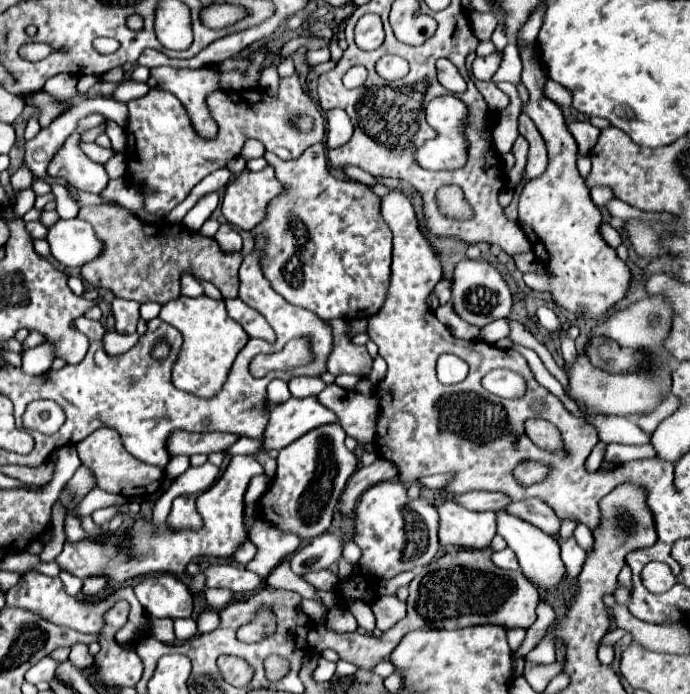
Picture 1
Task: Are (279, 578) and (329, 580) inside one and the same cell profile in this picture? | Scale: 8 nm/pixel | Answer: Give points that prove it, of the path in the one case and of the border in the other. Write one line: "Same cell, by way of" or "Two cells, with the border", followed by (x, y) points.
Two cells, with the border (303, 576), (303, 579), (305, 579), (307, 583), (310, 583), (311, 585), (313, 585), (313, 587), (316, 588)

